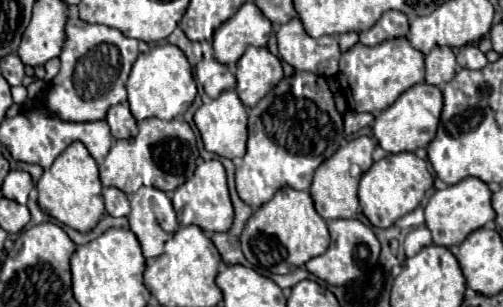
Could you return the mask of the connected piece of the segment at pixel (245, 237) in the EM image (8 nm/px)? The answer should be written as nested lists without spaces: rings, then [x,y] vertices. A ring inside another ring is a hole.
[[[290,187],[280,189],[266,205],[256,211],[248,219],[240,237],[242,253],[252,263],[252,267],[262,273],[278,275],[286,275],[308,263],[312,257],[326,253],[328,243],[330,235],[326,229],[326,221],[316,213],[310,193]]]

